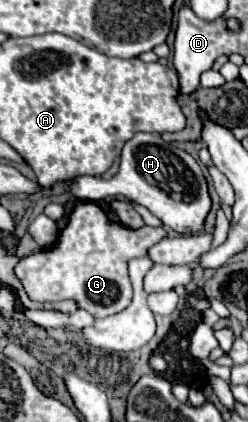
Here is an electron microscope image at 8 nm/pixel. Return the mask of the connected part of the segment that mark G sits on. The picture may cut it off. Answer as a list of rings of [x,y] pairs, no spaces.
[[[78,203],[68,225],[60,231],[58,243],[48,251],[19,261],[16,275],[32,301],[76,299],[78,307],[94,317],[108,317],[126,309],[132,301],[128,261],[146,255],[148,247],[162,237],[166,237],[164,229],[144,225],[140,231],[128,231],[128,227],[108,221],[106,213],[96,203]]]

